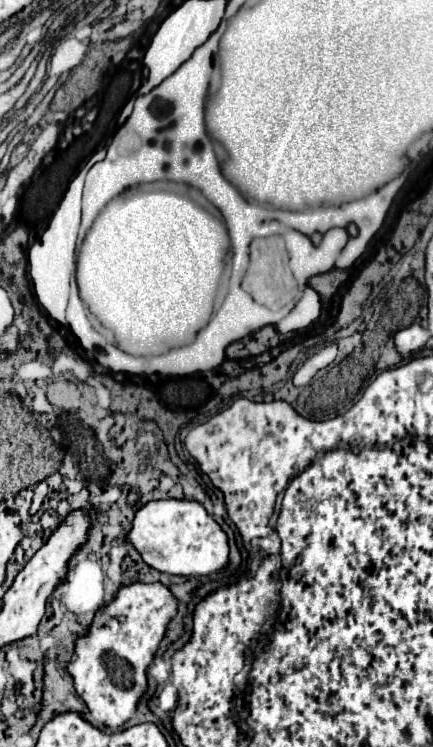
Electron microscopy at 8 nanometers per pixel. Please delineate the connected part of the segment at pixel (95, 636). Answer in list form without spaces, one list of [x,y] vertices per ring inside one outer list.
[[[123,584],[115,598],[95,612],[87,634],[75,638],[75,660],[67,664],[67,672],[95,722],[119,728],[135,714],[135,704],[147,686],[145,670],[175,612],[177,602],[163,584]]]

